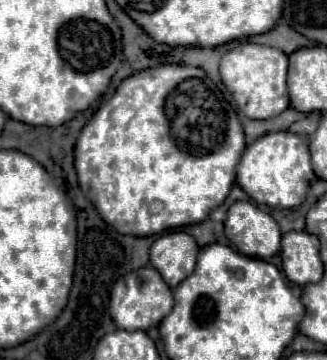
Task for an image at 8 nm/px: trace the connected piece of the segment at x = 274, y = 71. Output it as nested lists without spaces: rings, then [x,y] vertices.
[[[245,42],[229,50],[219,64],[221,80],[235,98],[239,110],[253,120],[267,120],[289,108],[287,98],[287,54],[279,48]]]

